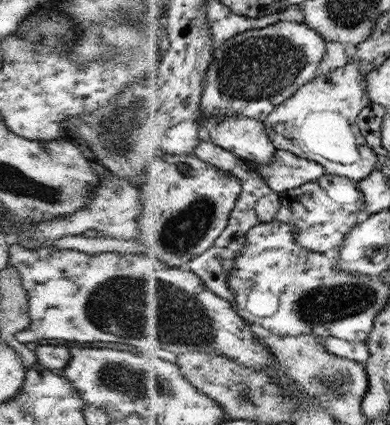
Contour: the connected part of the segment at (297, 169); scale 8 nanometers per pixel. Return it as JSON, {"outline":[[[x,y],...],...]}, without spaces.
{"outline":[[[279,150],[275,161],[271,163],[257,163],[256,171],[271,189],[280,193],[295,190],[328,174],[327,168],[322,163],[303,159],[288,150]]]}

